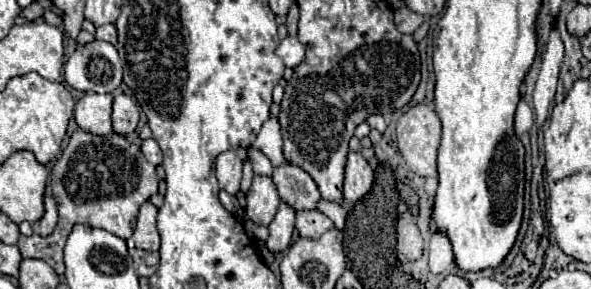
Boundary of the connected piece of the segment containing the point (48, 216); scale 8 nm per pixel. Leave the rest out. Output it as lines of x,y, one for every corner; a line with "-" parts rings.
45,196
45,216
31,224
33,226
33,232
39,234
39,236
49,236
53,232
53,228
57,226
57,204
53,200
53,196

